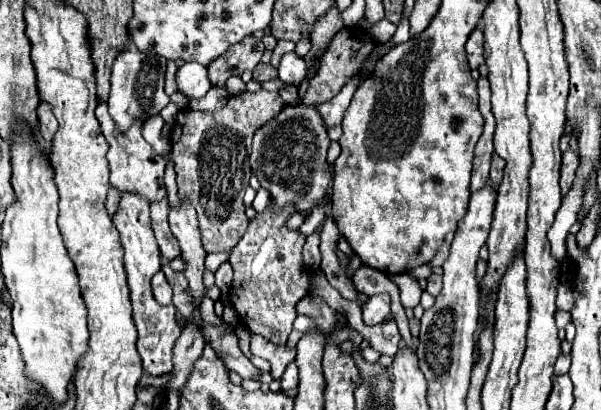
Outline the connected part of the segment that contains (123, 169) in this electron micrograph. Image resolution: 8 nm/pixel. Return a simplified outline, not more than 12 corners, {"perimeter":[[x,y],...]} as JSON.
{"perimeter":[[108,105],[96,119],[110,143],[110,183],[148,203],[166,197],[162,155],[142,125],[118,133]]}

